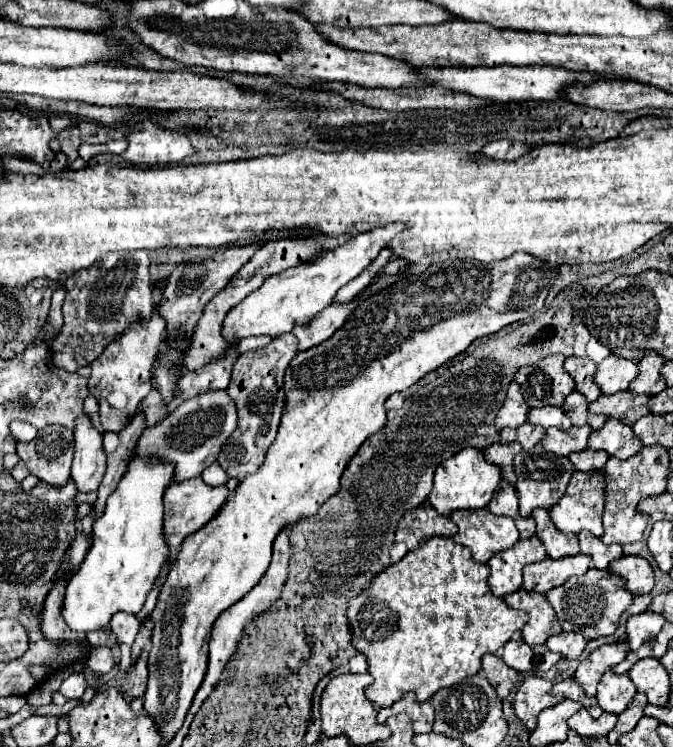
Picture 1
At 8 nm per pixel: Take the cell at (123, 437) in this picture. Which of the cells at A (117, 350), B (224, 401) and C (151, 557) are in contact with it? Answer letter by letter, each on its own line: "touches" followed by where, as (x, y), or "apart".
A: touches (128, 423)
B: touches (138, 441)
C: touches (115, 488)

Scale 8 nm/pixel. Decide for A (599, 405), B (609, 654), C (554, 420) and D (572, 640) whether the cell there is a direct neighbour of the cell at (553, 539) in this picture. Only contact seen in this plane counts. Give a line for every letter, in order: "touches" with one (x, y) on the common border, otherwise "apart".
A: apart
B: apart
C: apart
D: apart

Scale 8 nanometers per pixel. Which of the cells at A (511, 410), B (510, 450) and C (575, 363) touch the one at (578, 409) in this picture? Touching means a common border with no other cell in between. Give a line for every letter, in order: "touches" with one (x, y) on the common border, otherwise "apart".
A: apart
B: apart
C: touches (582, 396)

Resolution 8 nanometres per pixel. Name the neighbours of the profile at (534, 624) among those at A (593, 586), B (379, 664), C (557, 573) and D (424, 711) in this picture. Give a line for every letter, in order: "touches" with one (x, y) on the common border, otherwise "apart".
A: touches (554, 612)
B: touches (517, 609)
C: touches (532, 590)
D: apart

